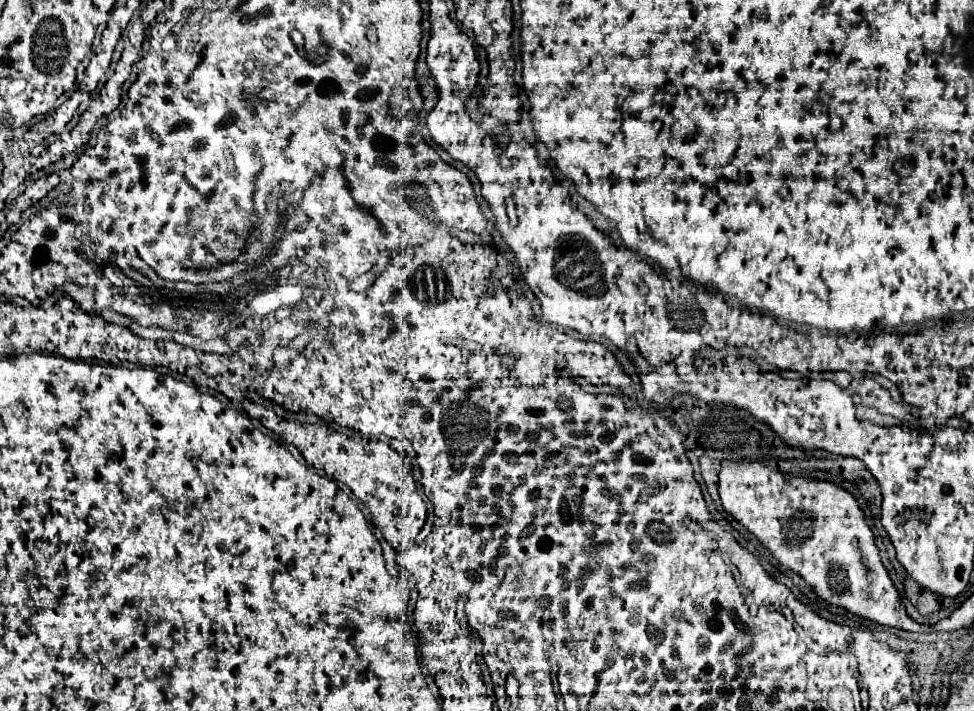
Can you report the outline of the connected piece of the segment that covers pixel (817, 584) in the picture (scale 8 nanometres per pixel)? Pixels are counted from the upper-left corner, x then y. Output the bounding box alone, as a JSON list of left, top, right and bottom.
[719,462,919,632]

